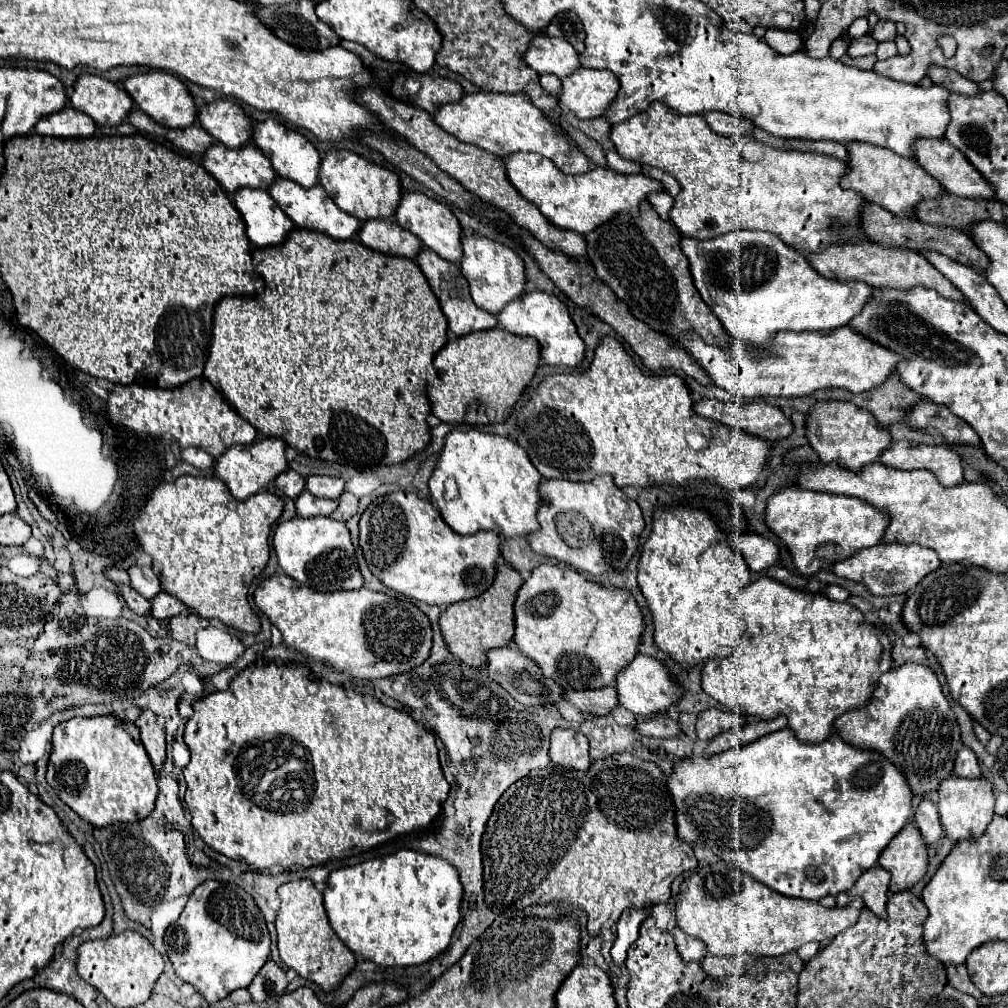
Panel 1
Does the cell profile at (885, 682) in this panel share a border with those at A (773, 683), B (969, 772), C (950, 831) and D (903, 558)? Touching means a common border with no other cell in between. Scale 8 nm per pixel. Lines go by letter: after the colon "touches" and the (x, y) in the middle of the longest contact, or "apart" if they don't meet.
A: touches (865, 704)
B: touches (954, 759)
C: touches (940, 784)
D: apart

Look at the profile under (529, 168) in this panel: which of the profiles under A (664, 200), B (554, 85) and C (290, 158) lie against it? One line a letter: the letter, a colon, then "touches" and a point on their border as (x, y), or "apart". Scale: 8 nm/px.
A: touches (654, 192)
B: apart
C: apart

